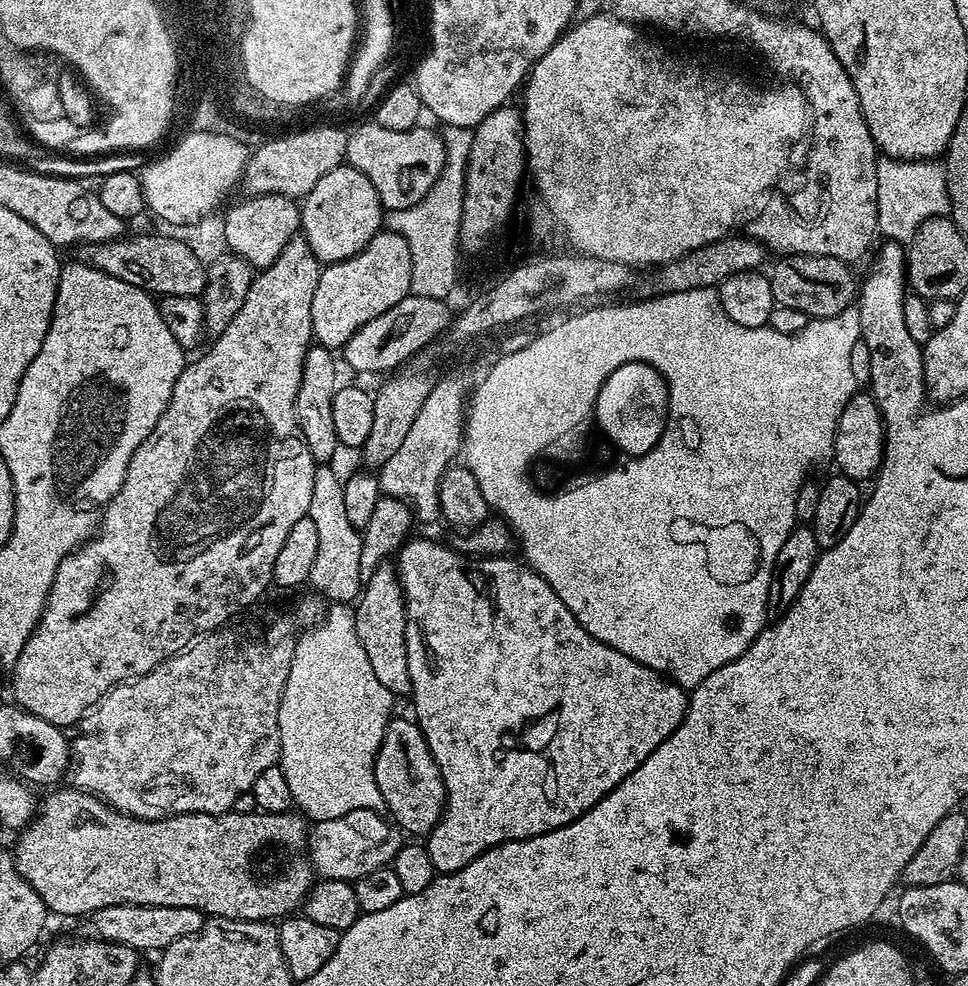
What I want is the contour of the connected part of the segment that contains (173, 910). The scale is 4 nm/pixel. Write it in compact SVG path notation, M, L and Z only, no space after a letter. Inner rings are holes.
M119 904L106 906L87 917L87 935L97 940L109 940L127 948L135 948L137 953L159 953L170 942L178 942L178 938L186 938L190 934L198 934L206 922L203 912L186 906L150 906L149 904Z

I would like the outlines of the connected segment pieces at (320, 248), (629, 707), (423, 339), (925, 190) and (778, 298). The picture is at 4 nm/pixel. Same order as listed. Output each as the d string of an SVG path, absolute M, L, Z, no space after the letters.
M346 162L330 174L318 178L314 190L302 198L300 204L300 232L314 250L321 265L337 264L358 254L381 231L386 220L386 209L380 203L378 190L362 170L354 170Z
M409 538L399 548L394 560L401 590L404 591L405 642L412 683L410 700L416 707L414 719L419 724L444 779L446 807L434 830L426 837L430 862L440 874L462 870L462 866L481 856L486 849L505 844L507 840L534 838L574 822L595 804L602 802L602 798L606 798L606 794L610 794L610 790L618 787L626 777L634 774L634 770L638 770L638 766L642 766L642 762L646 762L646 758L650 758L650 754L654 754L654 750L658 750L658 746L662 746L662 742L666 742L666 738L674 734L688 710L689 693L675 680L598 642L598 638L591 636L577 622L574 614L570 614L570 610L562 606L562 598L554 594L550 585L533 568L529 568L527 563L519 559L511 560L510 557L511 555L505 554L477 558L460 550L455 552L436 540Z
M409 294L402 298L402 302L398 302L398 306L390 306L386 314L378 314L378 318L366 322L366 326L356 331L354 338L350 338L350 342L343 346L345 362L356 372L391 373L417 356L426 345L437 343L447 333L454 312L446 305L444 300Z
M930 160L876 161L878 170L878 232L892 242L907 242L922 222L931 216L943 216L948 212L948 191L944 177L944 165Z
M784 254L781 260L767 273L770 290L774 294L774 302L782 306L791 306L794 310L802 310L809 318L821 320L843 316L853 307L858 296L858 280L852 277L847 263L829 256L802 256Z

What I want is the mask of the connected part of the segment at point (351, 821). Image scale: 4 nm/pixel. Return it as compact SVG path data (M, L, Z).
M359 808L349 812L347 816L315 821L308 833L308 858L317 877L355 882L362 878L362 874L370 874L370 870L391 865L396 858L396 852L402 847L399 835L401 833L393 827L387 815L381 814L375 808Z

